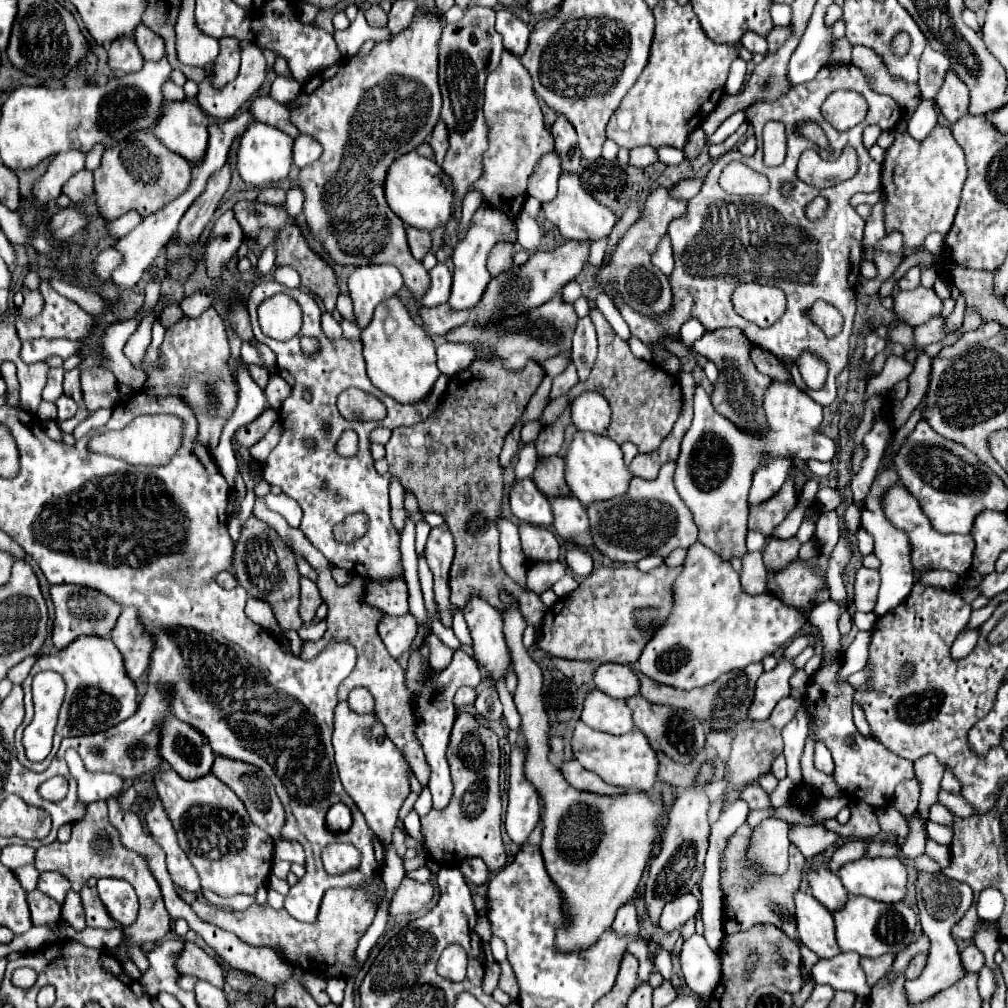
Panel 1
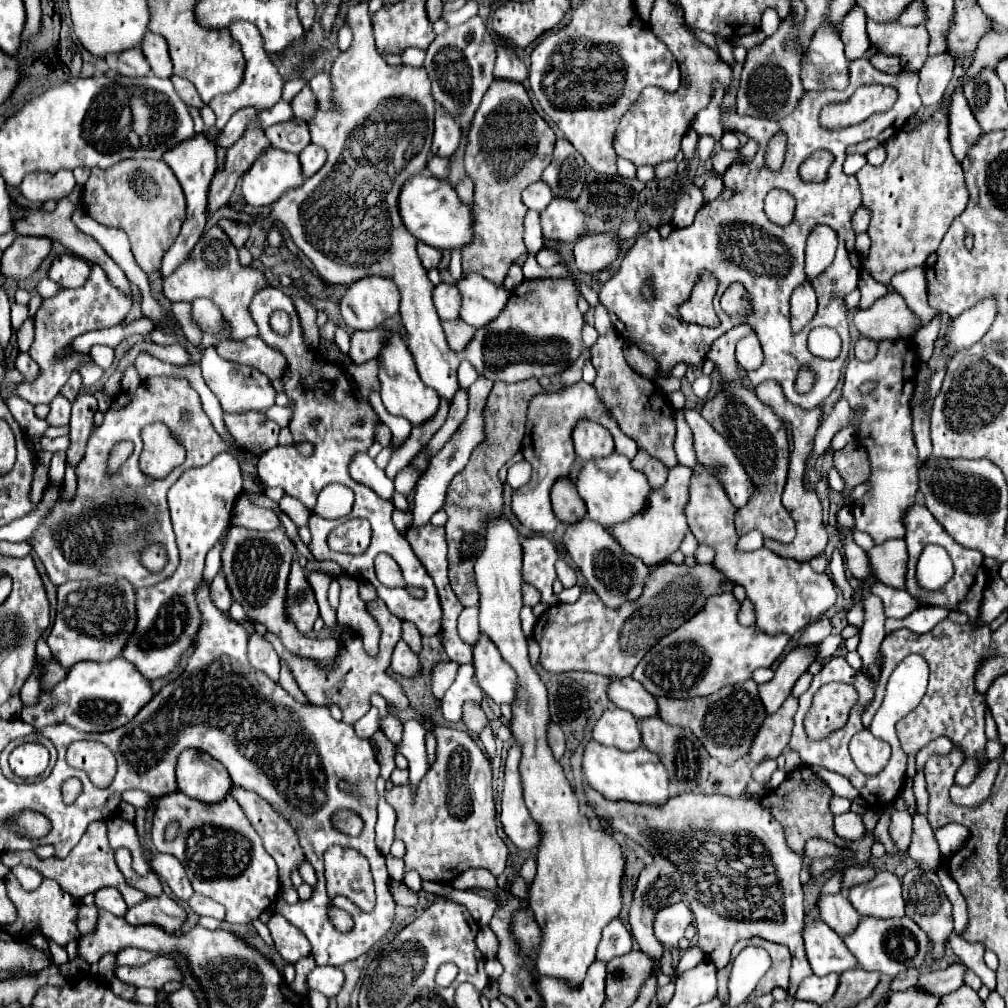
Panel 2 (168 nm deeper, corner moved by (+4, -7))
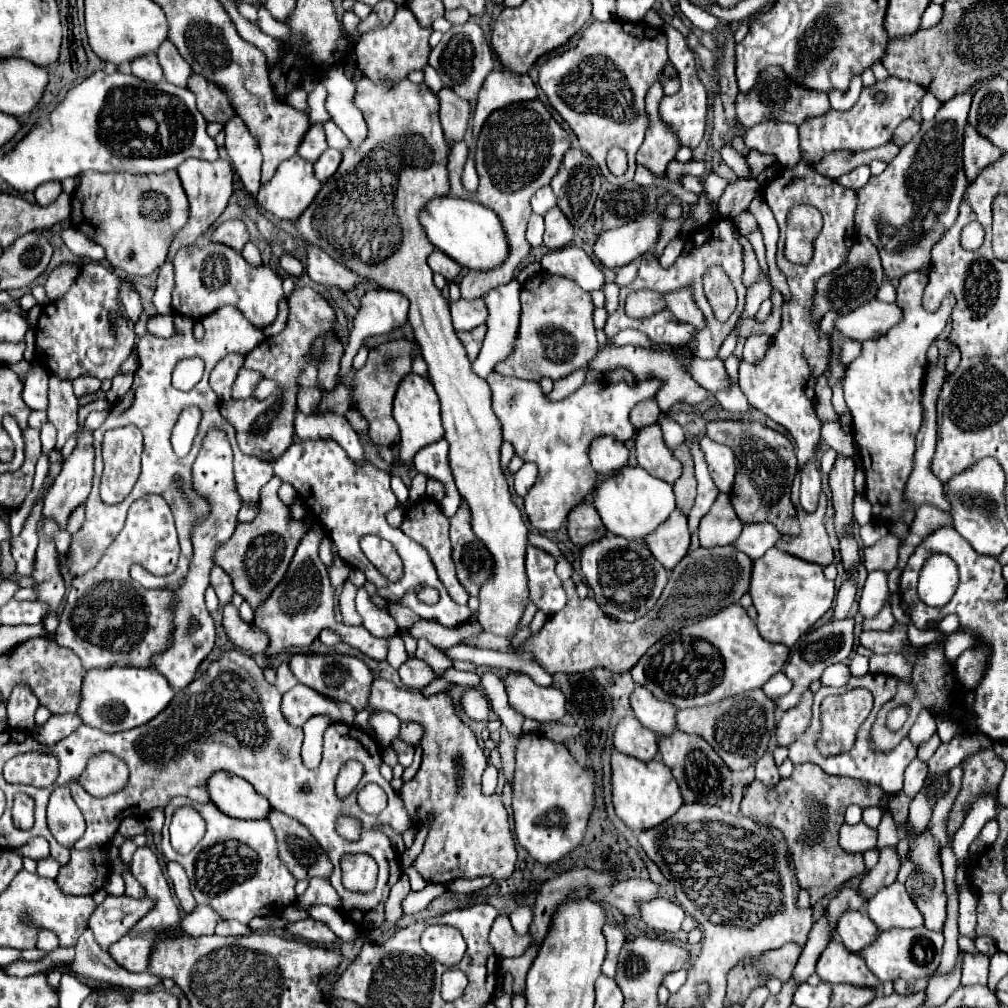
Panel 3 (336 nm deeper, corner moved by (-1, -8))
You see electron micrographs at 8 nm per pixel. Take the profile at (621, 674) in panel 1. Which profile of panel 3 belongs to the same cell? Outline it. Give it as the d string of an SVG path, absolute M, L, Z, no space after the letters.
M639 686L633 692L631 706L633 706L635 718L657 736L671 736L673 730L677 728L677 722L675 722L677 708L673 708L669 702L657 700L647 688Z

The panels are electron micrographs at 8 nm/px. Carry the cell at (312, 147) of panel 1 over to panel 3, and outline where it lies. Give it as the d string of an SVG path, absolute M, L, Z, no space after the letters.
M333 148L325 150L323 156L321 156L321 160L315 162L315 176L321 182L327 182L337 172L341 160L343 160L343 154L339 150L333 150Z

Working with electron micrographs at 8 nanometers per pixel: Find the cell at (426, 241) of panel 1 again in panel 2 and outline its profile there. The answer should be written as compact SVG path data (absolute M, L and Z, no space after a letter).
M418 243L418 257L420 257L420 261L422 261L422 265L426 267L426 269L430 269L430 267L438 267L438 263L440 263L440 251L438 249L434 249L434 247L430 247L430 245L426 245L426 243Z

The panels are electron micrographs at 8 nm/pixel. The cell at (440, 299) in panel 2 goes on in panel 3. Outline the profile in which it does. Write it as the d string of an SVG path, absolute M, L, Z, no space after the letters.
M457 300L451 302L451 316L453 316L453 326L457 332L469 332L481 324L487 322L487 306L485 300Z

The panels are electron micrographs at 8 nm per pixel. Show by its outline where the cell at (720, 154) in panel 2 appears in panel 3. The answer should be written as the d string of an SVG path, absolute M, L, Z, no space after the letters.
M751 152L749 156L747 156L747 162L749 162L749 166L751 166L751 170L753 170L753 176L759 176L765 168L769 168L769 166L773 166L775 162L777 162L777 158L775 156L771 156L771 154L761 154L761 152Z

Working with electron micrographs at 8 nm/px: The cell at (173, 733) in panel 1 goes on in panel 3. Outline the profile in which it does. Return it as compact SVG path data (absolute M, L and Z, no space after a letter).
M217 772L209 780L209 794L213 804L231 818L239 820L263 820L269 818L271 804L261 796L247 780Z

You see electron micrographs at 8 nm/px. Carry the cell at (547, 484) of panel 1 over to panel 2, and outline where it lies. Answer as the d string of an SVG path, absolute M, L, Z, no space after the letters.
M568 477L556 479L556 483L552 485L550 499L552 499L552 507L554 507L556 517L558 517L564 525L566 525L566 523L572 523L572 521L576 521L576 519L582 519L582 517L586 515L586 511L584 511L584 501L580 499L574 483L572 483Z

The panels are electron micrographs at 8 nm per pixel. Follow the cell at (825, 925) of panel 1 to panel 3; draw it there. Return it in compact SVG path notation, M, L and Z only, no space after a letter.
M831 940L819 956L815 972L827 984L853 984L859 988L881 988L881 982L869 972L859 954L851 954L841 942Z

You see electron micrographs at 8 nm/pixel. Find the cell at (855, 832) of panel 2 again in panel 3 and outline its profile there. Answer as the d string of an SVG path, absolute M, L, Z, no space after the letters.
M859 822L859 824L855 824L855 826L843 824L843 826L841 826L839 844L841 844L847 852L873 850L875 844L877 844L877 830L865 826L865 822Z

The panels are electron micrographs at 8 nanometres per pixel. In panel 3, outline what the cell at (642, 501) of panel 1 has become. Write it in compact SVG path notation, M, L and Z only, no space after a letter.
M675 510L653 536L645 536L645 542L653 556L667 568L669 572L683 560L683 556L689 550L689 530L687 530L687 518Z

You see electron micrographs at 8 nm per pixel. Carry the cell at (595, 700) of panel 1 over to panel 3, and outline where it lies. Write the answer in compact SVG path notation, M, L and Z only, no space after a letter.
M627 716L615 728L615 748L627 756L641 762L651 762L657 756L657 736L655 732L643 728L635 716Z

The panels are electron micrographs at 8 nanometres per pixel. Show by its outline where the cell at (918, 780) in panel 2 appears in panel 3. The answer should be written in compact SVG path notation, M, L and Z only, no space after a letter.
M933 734L933 736L929 738L929 742L923 742L923 744L919 746L919 754L917 754L917 756L919 756L919 758L923 758L923 760L927 762L927 760L933 756L933 752L937 750L937 746L939 746L939 744L941 744L939 736L937 736L937 734Z

